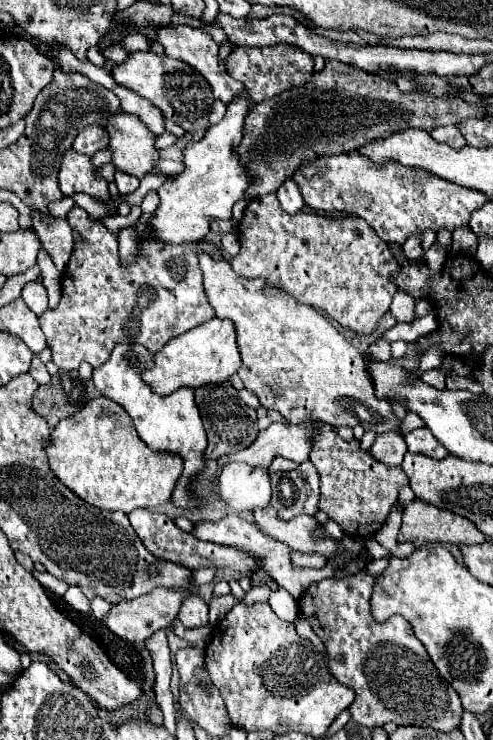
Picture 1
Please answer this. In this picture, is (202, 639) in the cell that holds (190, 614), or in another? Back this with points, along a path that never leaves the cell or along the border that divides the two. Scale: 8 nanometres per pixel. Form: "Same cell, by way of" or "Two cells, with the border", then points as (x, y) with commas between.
Two cells, with the border (176, 620), (179, 620), (185, 627), (187, 627), (187, 629), (196, 629), (206, 627), (209, 625)

